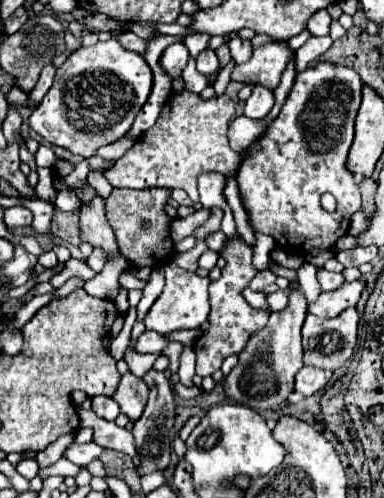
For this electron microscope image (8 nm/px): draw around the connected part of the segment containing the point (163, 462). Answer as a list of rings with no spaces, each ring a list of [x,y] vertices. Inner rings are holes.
[[[149,370],[141,378],[149,386],[149,402],[145,406],[143,416],[135,422],[133,426],[133,436],[135,436],[135,450],[141,460],[139,466],[139,476],[145,476],[155,470],[165,470],[169,466],[171,458],[171,428],[175,424],[175,392],[173,392],[173,382],[169,380],[167,372],[157,372]]]

